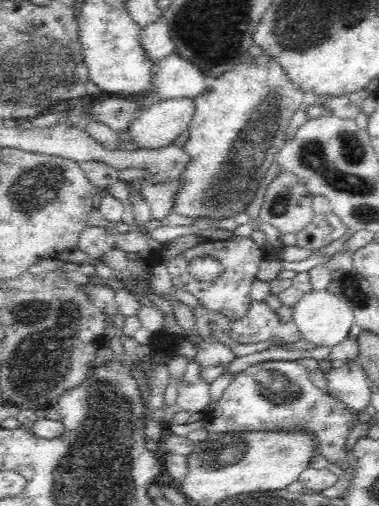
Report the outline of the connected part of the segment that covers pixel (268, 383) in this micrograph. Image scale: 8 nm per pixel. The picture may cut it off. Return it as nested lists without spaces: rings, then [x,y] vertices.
[[[269,360],[253,364],[236,374],[204,421],[206,431],[213,433],[307,425],[317,433],[317,445],[323,447],[323,456],[344,469],[349,465],[345,442],[349,432],[359,423],[359,411],[315,386],[300,361]]]

